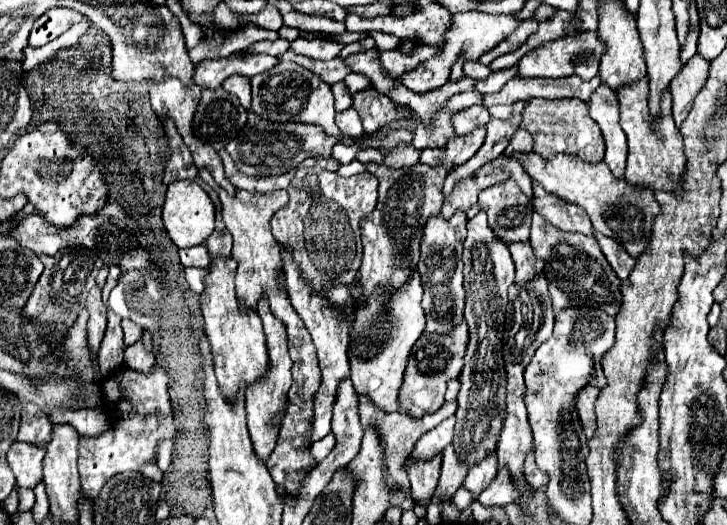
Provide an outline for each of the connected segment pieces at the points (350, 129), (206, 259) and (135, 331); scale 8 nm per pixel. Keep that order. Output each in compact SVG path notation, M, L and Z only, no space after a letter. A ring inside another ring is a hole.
M353 108L339 112L335 118L337 118L337 126L341 128L343 134L351 134L351 136L361 136L363 134L361 120L359 120L359 116Z
M203 244L179 250L179 254L181 254L181 262L183 262L185 268L189 268L189 266L207 268L211 264L211 256L209 256L209 252L207 252L207 248Z
M123 319L121 322L122 330L125 332L125 346L133 346L137 340L141 340L141 328L129 319Z

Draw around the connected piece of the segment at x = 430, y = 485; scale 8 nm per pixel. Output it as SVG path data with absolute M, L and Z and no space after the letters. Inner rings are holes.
M435 456L429 462L413 462L411 458L405 462L409 480L411 480L411 492L413 500L419 502L419 506L427 508L429 500L435 492L437 480L439 480L439 468L441 468L441 456Z

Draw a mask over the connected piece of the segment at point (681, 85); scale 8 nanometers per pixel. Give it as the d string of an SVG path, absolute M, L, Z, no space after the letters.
M695 54L683 66L679 76L675 76L675 80L671 82L673 118L677 126L687 118L687 112L691 110L691 104L699 94L699 88L703 88L703 84L707 82L707 68L709 68L709 62L703 60L703 56Z

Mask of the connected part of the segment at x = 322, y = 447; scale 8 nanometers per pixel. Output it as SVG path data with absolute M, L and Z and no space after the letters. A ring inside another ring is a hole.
M330 432L327 436L311 445L311 454L317 462L321 462L331 452L335 444L335 435Z

